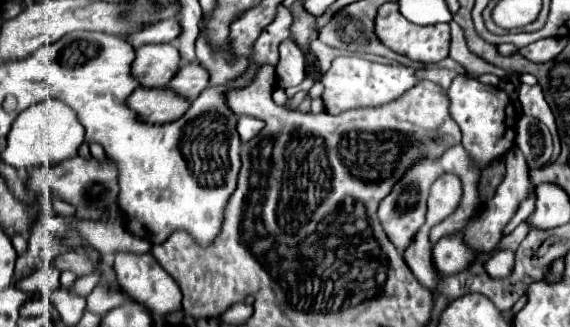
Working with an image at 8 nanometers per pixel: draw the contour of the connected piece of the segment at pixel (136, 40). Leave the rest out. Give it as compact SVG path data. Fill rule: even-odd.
M170 18L164 22L156 22L156 26L148 26L148 30L140 30L140 34L132 34L132 38L124 38L124 40L128 40L130 46L140 48L146 44L172 42L178 38L178 34L180 34L180 26L174 18Z

